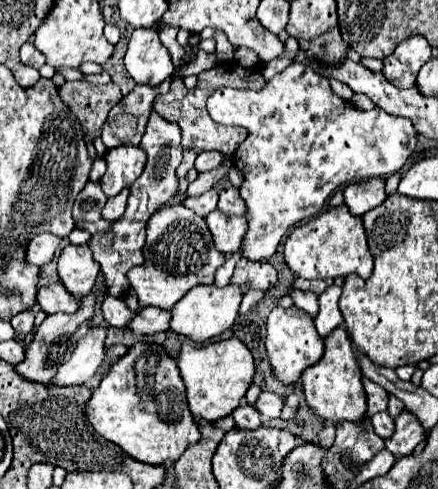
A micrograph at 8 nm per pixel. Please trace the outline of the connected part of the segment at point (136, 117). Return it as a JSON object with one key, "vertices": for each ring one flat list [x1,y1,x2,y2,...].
{"vertices":[[169,76,157,90,153,90,151,86,135,86,135,90,129,96,125,96,121,104,117,104,117,108,109,112,105,128,101,130,103,144,107,148,123,144,139,146,139,140,151,114,151,104,159,94,168,93,170,84]]}

